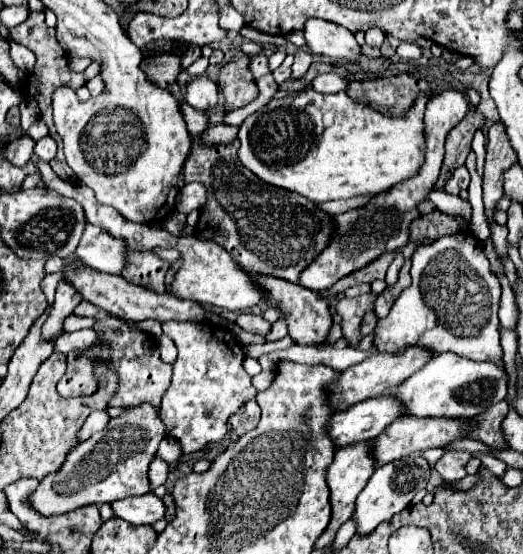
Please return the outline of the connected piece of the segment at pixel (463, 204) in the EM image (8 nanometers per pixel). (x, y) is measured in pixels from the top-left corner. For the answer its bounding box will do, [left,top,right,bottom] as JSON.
[428,191,472,223]

